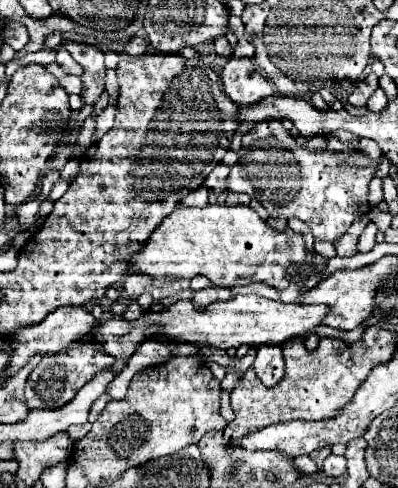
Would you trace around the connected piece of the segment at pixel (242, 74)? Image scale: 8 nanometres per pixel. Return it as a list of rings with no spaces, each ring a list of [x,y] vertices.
[[[231,57],[221,71],[225,95],[241,107],[253,105],[263,97],[273,95],[273,85],[261,77],[251,59]]]

